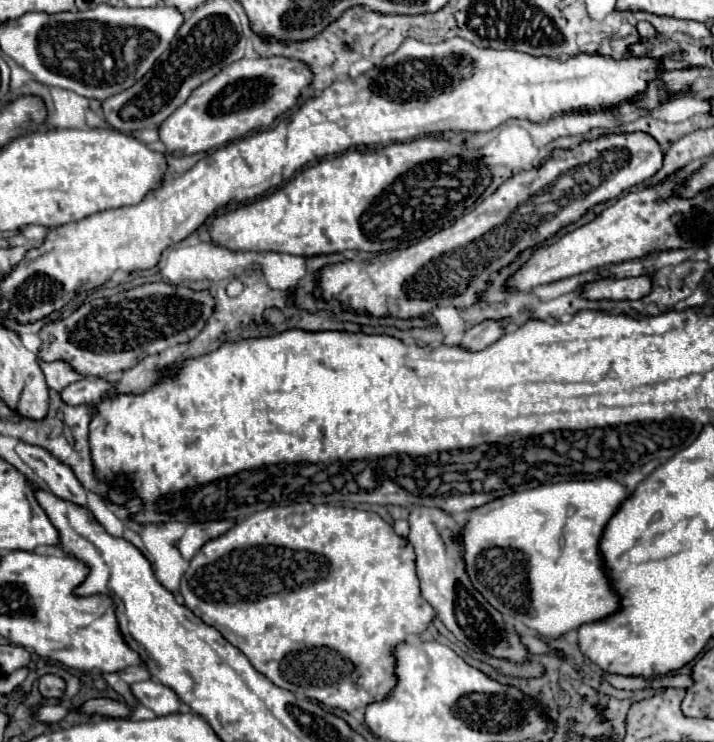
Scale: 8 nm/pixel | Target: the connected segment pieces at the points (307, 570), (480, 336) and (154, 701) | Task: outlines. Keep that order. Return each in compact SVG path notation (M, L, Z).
M291 504L291 506L275 506L267 508L263 512L255 512L253 516L241 520L235 524L227 534L209 540L189 562L187 572L181 578L181 596L185 600L185 606L201 618L205 624L217 628L223 638L239 648L255 670L259 670L263 676L267 676L275 686L289 690L293 694L303 694L311 700L317 700L319 704L339 708L345 712L353 712L357 708L365 708L367 704L385 700L391 696L397 684L395 676L395 648L407 640L407 636L425 632L435 616L435 610L427 600L423 600L419 592L419 580L415 574L415 554L407 538L395 534L393 526L387 524L379 514L365 512L357 508L347 506L331 506L331 504Z
M487 320L487 322L481 322L473 328L467 330L467 334L463 336L463 340L459 342L461 348L467 348L469 352L479 352L487 346L491 346L495 340L499 340L501 336L501 326L493 320Z
M151 680L135 682L131 684L131 692L139 704L151 708L157 716L173 714L179 708L177 694L159 682L151 682Z

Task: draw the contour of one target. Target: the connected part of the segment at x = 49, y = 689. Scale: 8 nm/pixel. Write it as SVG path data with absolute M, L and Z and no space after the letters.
M43 676L43 678L39 678L39 692L43 698L61 700L63 692L65 692L65 682L57 676Z

